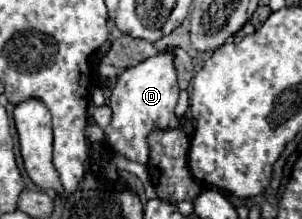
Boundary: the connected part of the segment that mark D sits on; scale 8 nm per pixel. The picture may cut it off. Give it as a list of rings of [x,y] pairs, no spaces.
[[[170,52],[158,54],[156,58],[148,58],[146,62],[140,62],[138,66],[124,70],[118,76],[118,82],[108,102],[108,106],[112,108],[112,122],[108,124],[108,128],[104,128],[106,140],[112,146],[112,150],[126,156],[132,162],[148,164],[150,132],[178,128],[178,118],[174,114],[178,94],[180,94],[180,88],[176,82],[176,72],[172,66]]]

